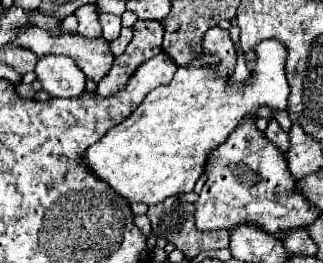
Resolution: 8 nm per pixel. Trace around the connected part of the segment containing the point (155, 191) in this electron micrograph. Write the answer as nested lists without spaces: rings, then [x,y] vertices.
[[[269,38],[259,42],[253,52],[257,64],[247,82],[231,82],[229,74],[217,70],[179,68],[169,84],[151,90],[133,116],[117,124],[87,150],[87,166],[127,202],[143,202],[149,206],[169,196],[191,192],[205,172],[211,152],[229,138],[243,118],[257,116],[261,106],[287,110],[285,46]]]

